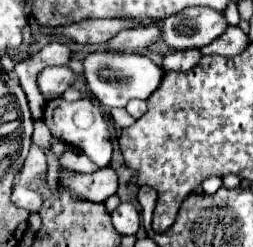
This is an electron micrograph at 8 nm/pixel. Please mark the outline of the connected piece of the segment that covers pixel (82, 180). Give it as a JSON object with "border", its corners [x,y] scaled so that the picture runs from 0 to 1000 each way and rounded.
{"border":[[[435,672],[387,680],[364,704],[245,688],[245,745],[277,761],[292,785],[308,785],[316,802],[340,802],[364,818],[411,818],[458,777],[466,713]]]}

